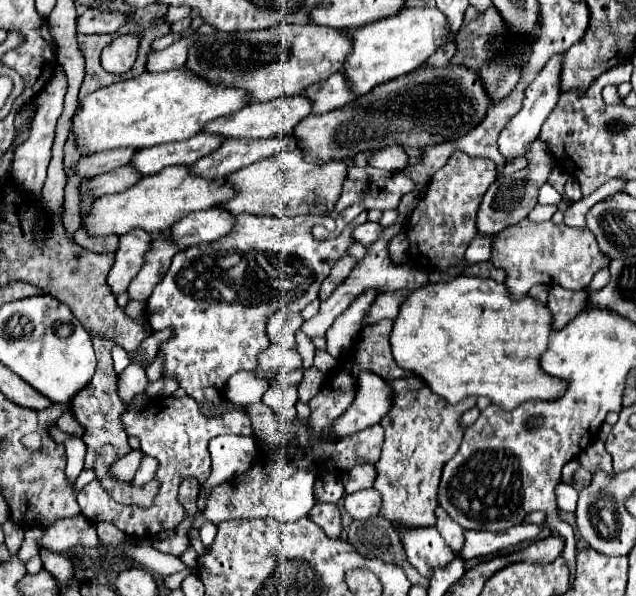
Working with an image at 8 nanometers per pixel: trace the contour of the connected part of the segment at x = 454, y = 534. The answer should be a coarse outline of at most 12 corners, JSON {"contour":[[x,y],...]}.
{"contour":[[442,507],[436,509],[436,529],[458,555],[466,531]]}

